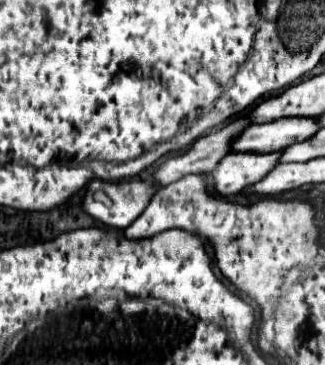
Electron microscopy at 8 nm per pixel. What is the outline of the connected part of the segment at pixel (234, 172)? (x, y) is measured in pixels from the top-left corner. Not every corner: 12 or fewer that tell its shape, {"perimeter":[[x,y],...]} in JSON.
{"perimeter":[[281,153],[227,155],[213,171],[225,197],[267,177]]}

